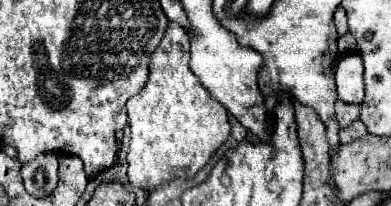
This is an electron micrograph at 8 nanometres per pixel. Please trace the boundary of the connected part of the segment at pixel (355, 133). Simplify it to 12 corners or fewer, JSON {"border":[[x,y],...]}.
{"border":[[356,119],[340,129],[340,143],[350,143],[364,137],[366,125]]}

